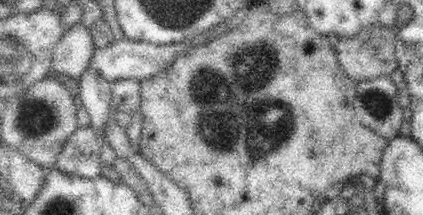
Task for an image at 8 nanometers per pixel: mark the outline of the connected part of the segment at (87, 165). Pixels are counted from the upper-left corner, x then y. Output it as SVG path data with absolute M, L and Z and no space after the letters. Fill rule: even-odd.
M90 126L76 128L76 132L66 140L54 166L58 166L58 170L64 174L94 180L102 170L102 146L104 142L96 138Z

